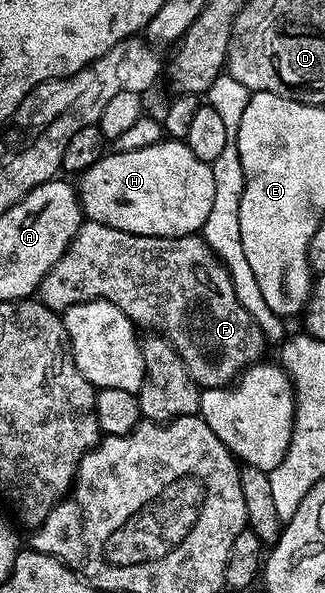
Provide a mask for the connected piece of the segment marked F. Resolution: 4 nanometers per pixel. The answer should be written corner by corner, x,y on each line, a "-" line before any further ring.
85,221
80,225
69,249
65,249
65,253
57,261
57,265
53,265
49,273
45,273
37,299
56,313
94,299
104,299
117,305
117,309
129,316
136,328
143,330
144,327
144,332
167,339
169,345
177,349
181,361
185,361
195,382
203,389
234,384
248,367
264,358
263,331
240,305
227,268
219,262
198,234
182,235
176,239
130,235
104,223

